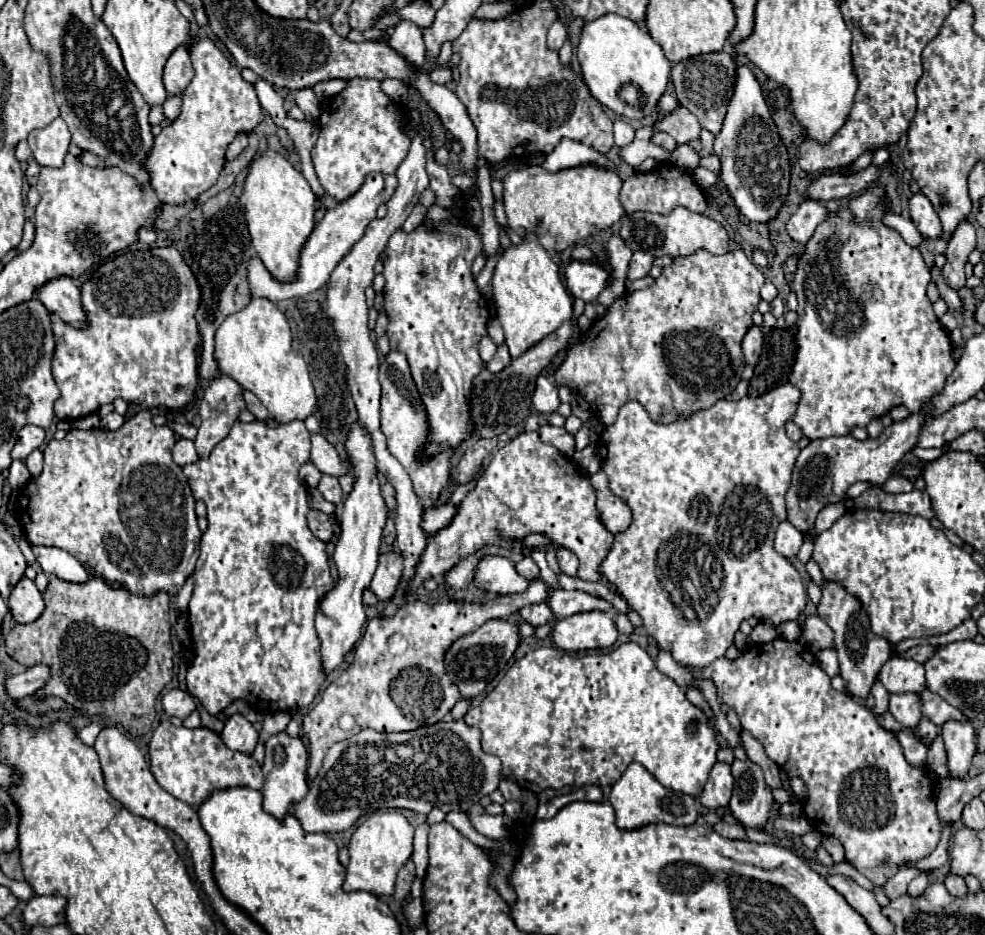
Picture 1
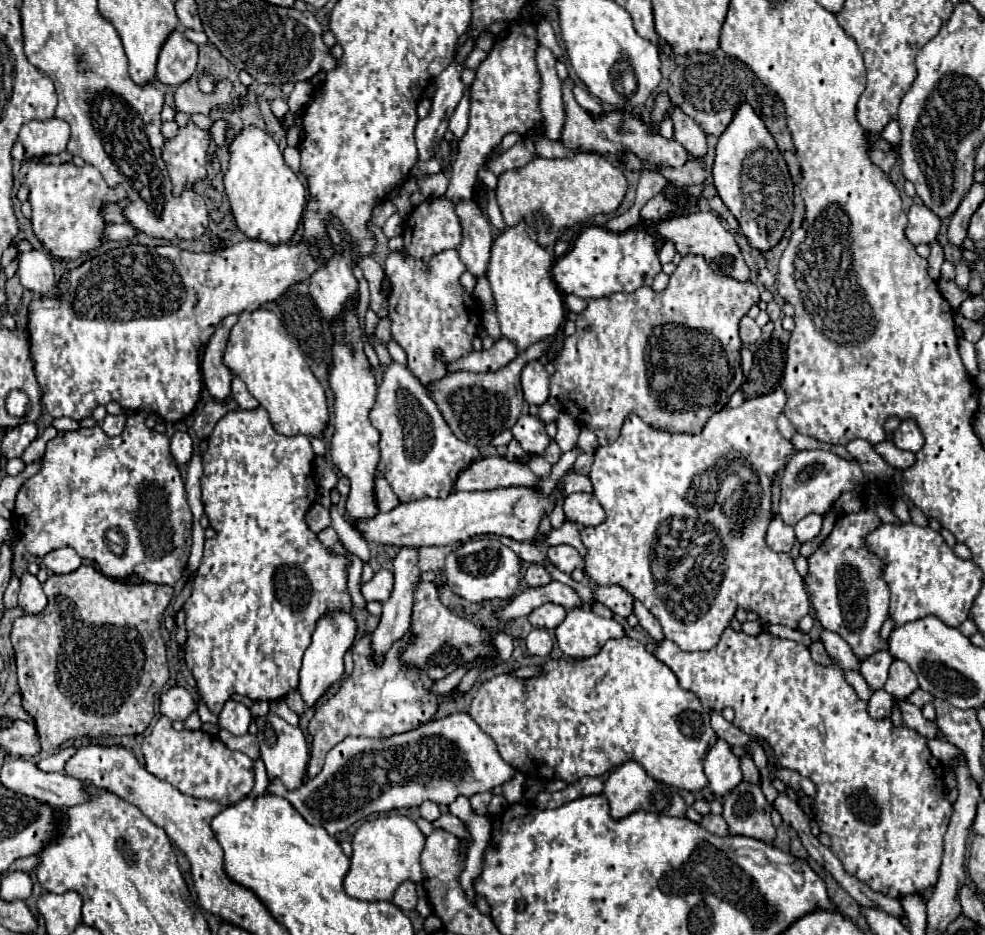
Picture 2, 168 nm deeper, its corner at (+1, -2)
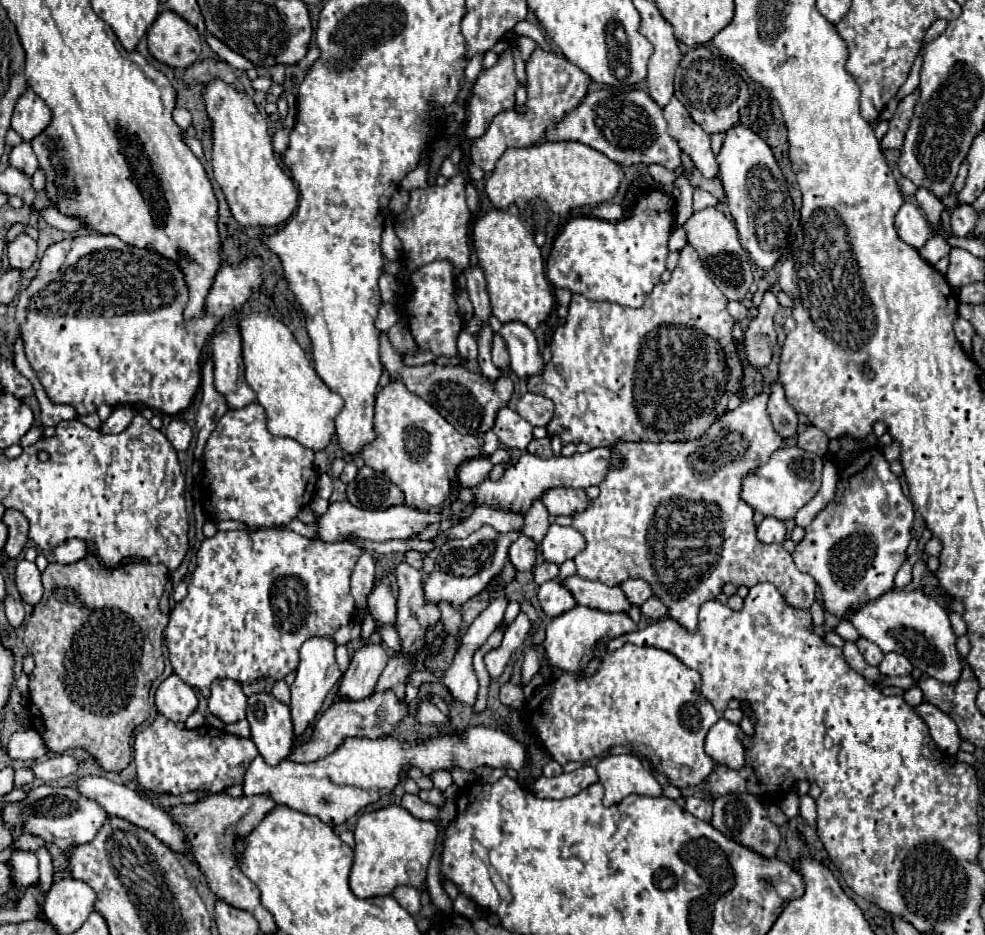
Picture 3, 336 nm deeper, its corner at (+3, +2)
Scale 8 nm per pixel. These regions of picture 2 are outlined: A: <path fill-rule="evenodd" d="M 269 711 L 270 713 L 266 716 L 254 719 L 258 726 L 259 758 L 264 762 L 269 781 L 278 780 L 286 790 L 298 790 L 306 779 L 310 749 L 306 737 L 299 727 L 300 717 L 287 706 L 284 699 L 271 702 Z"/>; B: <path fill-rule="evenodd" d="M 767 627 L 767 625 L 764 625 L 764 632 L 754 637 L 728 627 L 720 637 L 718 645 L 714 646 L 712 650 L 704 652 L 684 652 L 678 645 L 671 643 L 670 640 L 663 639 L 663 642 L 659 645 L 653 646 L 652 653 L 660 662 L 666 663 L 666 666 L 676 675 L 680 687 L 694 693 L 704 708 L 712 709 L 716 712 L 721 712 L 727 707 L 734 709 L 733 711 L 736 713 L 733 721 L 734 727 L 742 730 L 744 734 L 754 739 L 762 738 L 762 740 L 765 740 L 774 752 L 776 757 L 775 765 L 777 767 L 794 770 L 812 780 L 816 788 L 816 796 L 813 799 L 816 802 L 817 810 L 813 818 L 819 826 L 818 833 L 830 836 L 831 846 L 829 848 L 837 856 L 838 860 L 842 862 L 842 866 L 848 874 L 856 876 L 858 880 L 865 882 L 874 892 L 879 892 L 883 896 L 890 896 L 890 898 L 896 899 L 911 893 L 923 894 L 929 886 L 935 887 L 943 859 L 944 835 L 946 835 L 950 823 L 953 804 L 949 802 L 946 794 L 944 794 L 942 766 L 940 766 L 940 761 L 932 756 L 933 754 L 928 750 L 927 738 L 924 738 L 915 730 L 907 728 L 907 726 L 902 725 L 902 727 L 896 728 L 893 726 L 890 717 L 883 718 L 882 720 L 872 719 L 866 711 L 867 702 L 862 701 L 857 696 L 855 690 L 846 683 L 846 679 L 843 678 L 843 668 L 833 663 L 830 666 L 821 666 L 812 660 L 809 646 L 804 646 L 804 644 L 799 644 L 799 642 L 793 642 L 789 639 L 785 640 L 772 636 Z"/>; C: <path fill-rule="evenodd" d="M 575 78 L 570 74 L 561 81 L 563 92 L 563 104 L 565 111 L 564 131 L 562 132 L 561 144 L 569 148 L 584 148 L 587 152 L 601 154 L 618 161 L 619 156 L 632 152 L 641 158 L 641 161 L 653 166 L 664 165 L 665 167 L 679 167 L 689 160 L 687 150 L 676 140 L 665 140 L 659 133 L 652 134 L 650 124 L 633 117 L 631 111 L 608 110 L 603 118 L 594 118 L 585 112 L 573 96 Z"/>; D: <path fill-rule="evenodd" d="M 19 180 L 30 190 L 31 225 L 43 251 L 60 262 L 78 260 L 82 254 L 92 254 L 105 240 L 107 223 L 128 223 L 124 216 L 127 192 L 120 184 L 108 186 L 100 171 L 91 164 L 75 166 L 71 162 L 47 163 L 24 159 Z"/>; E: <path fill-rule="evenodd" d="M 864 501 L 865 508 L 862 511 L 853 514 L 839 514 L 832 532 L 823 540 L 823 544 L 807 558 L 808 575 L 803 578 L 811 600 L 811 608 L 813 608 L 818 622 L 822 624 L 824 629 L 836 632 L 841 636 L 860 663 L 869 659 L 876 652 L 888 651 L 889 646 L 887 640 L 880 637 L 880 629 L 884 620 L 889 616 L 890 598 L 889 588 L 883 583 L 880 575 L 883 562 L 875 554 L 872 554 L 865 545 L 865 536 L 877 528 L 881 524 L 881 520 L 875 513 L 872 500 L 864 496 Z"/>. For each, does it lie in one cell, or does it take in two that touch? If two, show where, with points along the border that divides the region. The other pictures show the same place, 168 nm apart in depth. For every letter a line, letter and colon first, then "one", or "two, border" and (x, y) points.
A: two, border (270, 713), (282, 717), (292, 725), (298, 725)
B: one
C: one
D: two, border (126, 201), (107, 203), (101, 209), (101, 216), (106, 223)
E: one

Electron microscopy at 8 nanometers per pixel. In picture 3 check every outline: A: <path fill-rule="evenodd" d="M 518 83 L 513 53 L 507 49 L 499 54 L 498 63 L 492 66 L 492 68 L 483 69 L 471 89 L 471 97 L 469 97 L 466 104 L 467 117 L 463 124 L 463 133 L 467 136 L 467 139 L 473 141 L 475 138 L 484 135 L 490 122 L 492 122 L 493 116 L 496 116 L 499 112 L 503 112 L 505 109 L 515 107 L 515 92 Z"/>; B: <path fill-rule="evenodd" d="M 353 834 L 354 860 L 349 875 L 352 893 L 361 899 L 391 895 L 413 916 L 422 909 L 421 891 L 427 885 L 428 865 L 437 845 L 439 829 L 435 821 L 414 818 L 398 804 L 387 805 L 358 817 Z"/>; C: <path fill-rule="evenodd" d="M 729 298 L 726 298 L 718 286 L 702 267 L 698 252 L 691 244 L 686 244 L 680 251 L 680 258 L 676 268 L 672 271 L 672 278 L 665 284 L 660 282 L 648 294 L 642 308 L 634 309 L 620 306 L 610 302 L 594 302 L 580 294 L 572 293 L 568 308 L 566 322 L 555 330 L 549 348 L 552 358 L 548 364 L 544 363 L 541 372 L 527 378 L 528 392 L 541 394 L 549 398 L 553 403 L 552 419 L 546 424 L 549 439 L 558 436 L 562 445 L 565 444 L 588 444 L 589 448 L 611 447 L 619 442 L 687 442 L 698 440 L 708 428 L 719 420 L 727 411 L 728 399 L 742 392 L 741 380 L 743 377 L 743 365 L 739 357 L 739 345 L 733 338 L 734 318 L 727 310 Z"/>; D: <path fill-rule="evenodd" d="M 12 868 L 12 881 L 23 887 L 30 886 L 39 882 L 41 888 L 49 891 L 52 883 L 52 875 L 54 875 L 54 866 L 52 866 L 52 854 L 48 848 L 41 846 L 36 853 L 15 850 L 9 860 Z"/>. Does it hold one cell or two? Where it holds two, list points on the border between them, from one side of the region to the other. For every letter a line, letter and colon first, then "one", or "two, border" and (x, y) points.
A: one
B: two, border (420, 891), (415, 887), (400, 885), (391, 895)
C: one
D: two, border (36, 853), (38, 867), (39, 881)

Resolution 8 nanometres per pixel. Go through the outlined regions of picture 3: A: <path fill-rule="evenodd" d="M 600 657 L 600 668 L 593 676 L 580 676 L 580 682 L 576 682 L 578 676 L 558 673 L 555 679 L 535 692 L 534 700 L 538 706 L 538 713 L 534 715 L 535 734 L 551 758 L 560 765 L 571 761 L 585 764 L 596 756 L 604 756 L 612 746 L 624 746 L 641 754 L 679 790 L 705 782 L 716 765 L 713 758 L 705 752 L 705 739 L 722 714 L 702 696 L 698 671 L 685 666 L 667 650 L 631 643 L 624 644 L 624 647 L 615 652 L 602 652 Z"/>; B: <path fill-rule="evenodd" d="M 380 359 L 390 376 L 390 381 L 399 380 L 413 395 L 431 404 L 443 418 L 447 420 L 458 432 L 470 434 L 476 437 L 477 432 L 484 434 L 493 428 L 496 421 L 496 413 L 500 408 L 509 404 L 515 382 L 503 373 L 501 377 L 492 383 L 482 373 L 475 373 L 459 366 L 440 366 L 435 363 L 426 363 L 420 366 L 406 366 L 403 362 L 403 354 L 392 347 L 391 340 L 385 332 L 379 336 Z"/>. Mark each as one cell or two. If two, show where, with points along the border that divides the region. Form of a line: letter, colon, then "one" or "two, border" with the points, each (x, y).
A: one
B: one

